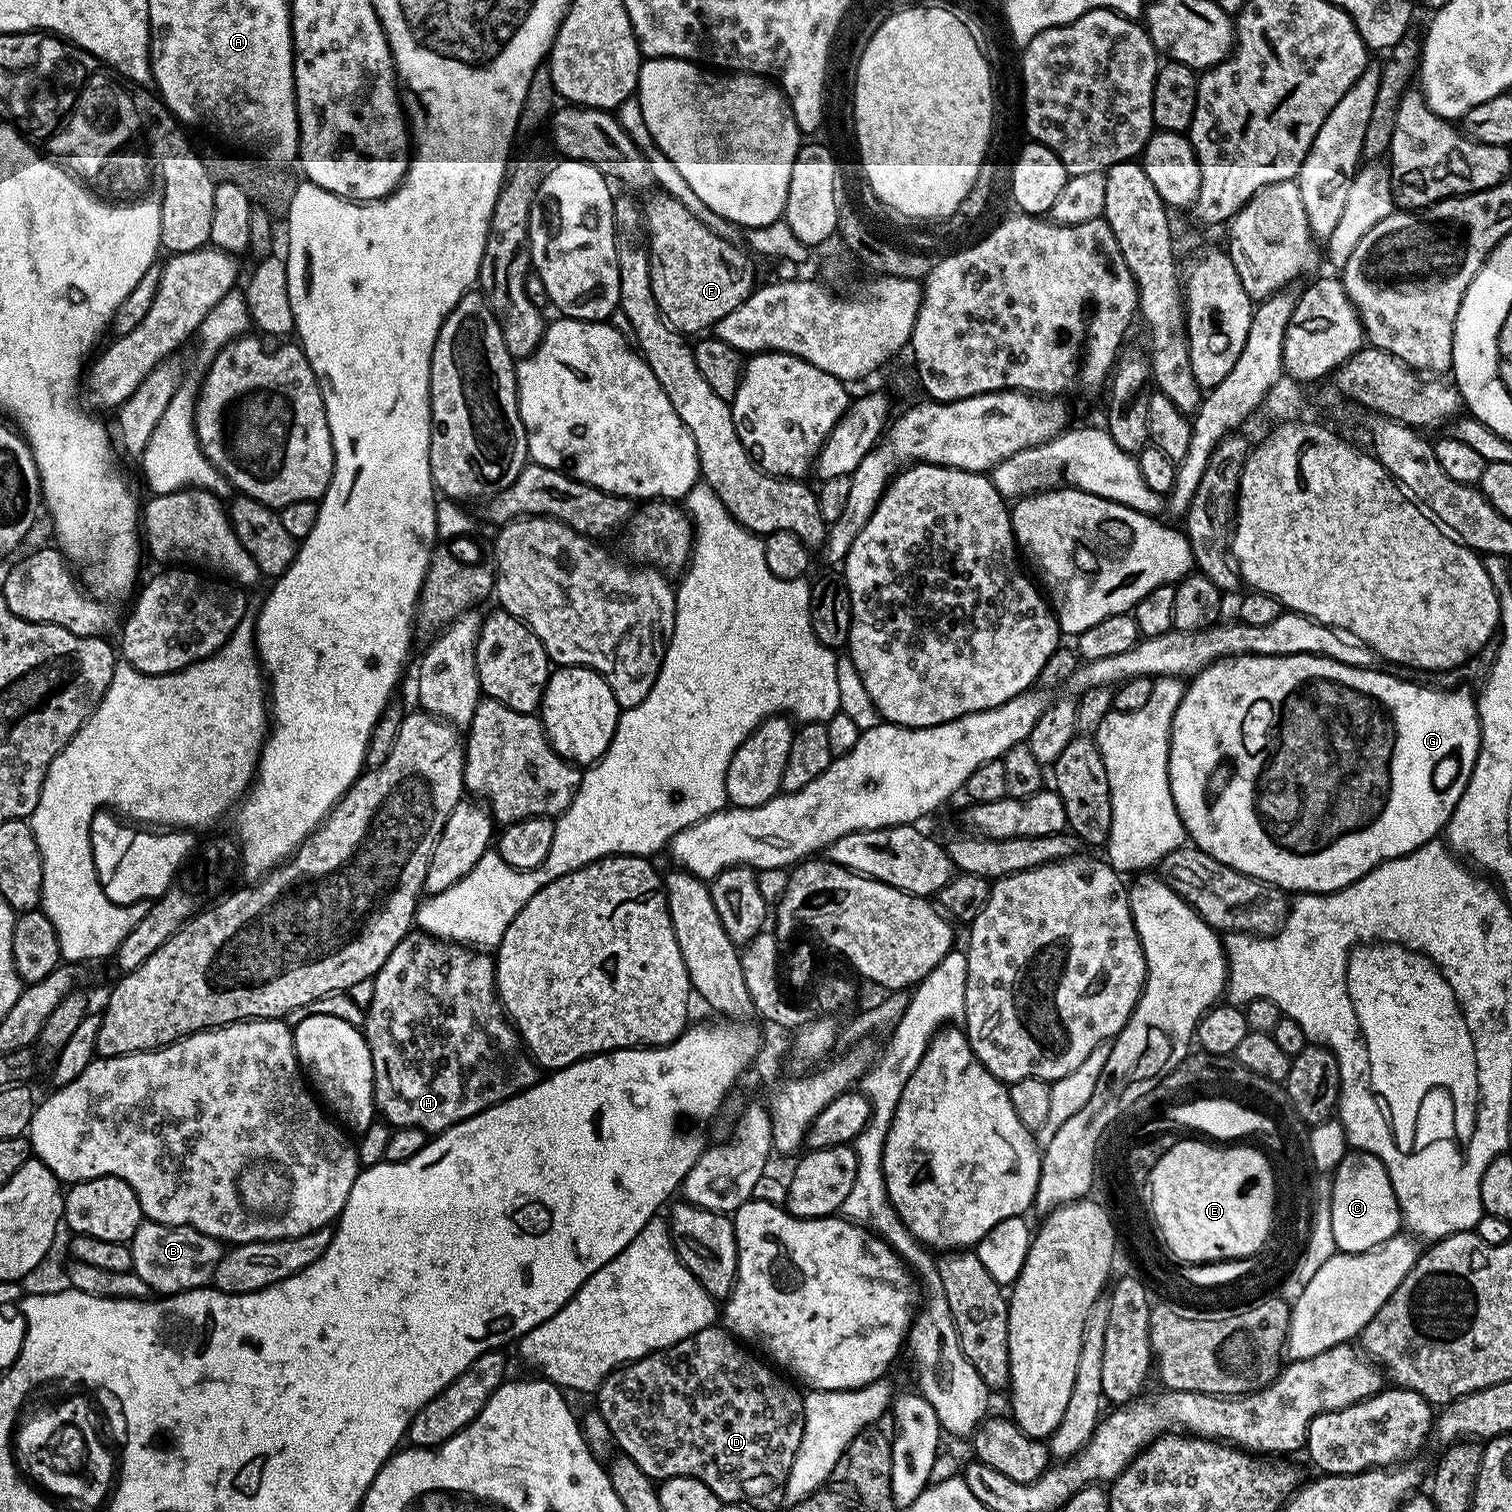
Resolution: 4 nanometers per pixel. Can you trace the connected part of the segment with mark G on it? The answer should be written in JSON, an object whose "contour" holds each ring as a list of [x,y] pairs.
{"contour":[[[1299,652],[1293,656],[1226,656],[1191,677],[1174,714],[1168,751],[1170,794],[1187,839],[1210,854],[1210,858],[1256,880],[1265,880],[1288,894],[1337,892],[1358,882],[1358,878],[1374,870],[1383,860],[1405,856],[1437,839],[1447,829],[1454,806],[1458,806],[1458,798],[1462,798],[1462,790],[1466,790],[1466,782],[1470,782],[1478,758],[1480,714],[1477,701],[1464,692],[1439,692],[1436,688],[1423,688],[1420,684],[1399,680],[1388,672],[1376,671],[1375,667],[1355,668],[1328,656]]]}

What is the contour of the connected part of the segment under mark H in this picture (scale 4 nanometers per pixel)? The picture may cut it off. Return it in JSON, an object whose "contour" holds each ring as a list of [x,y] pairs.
{"contour":[[[412,930],[402,938],[402,942],[398,942],[398,946],[394,946],[390,958],[386,958],[384,965],[376,971],[373,984],[374,996],[363,1013],[362,1031],[370,1046],[370,1058],[374,1066],[376,1110],[389,1125],[398,1128],[420,1128],[429,1134],[439,1134],[445,1132],[447,1128],[453,1128],[458,1122],[468,1120],[471,1116],[477,1116],[480,1112],[492,1108],[495,1104],[501,1104],[511,1096],[517,1096],[519,1092],[524,1092],[536,1083],[538,1065],[522,1047],[520,1036],[512,1027],[500,1004],[500,997],[496,995],[496,965],[491,955],[473,950],[463,944],[438,940],[427,932]]]}

